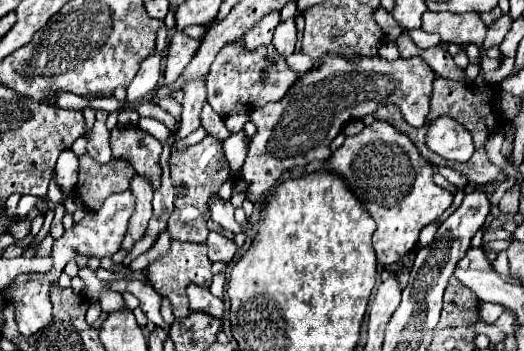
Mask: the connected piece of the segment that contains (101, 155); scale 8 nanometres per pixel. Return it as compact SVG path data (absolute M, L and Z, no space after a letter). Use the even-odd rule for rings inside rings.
M96 112L96 122L88 132L88 154L96 158L96 162L106 164L112 158L110 150L110 130L106 128L106 112Z

